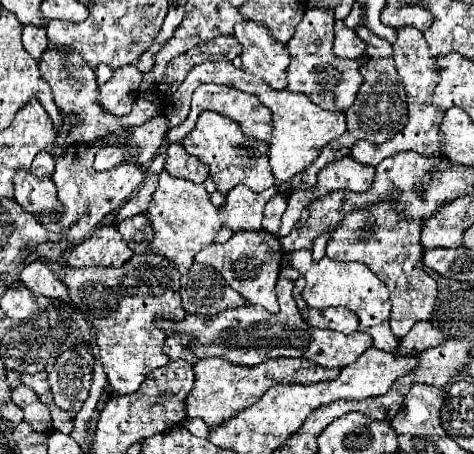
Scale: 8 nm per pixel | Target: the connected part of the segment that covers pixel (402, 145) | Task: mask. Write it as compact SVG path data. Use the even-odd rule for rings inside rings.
M399 28L397 30L397 42L393 44L393 58L395 58L395 66L397 66L397 72L401 76L401 82L407 90L407 108L409 108L409 122L405 124L405 128L395 134L389 142L383 142L383 144L373 144L369 140L357 140L349 152L349 156L361 164L369 164L369 166L377 166L383 158L387 156L393 156L401 150L415 150L423 156L433 156L433 154L441 154L441 146L439 146L439 124L441 124L441 118L443 118L443 112L437 114L437 110L431 106L431 96L433 96L433 90L439 82L439 76L437 72L433 70L435 68L435 60L433 60L433 54L423 38L423 34L415 28Z

